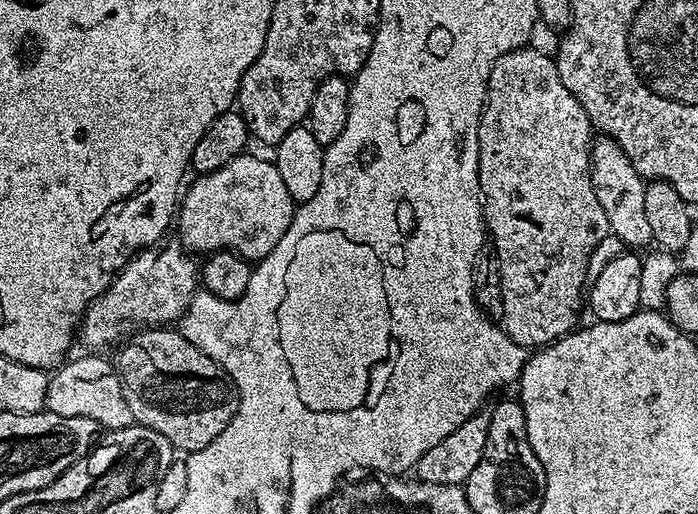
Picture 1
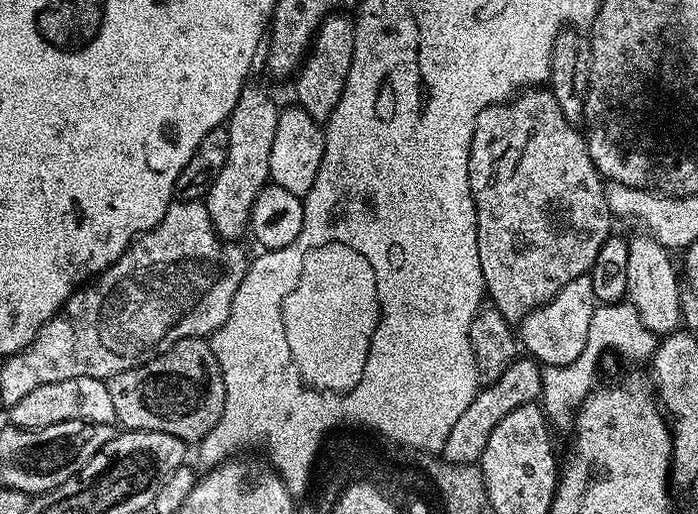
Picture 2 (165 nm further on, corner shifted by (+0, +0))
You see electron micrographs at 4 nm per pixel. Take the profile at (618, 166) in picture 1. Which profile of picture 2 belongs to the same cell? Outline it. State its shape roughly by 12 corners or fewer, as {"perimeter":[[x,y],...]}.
{"perimeter":[[628,240],[627,299],[651,332],[681,327],[669,249]]}

